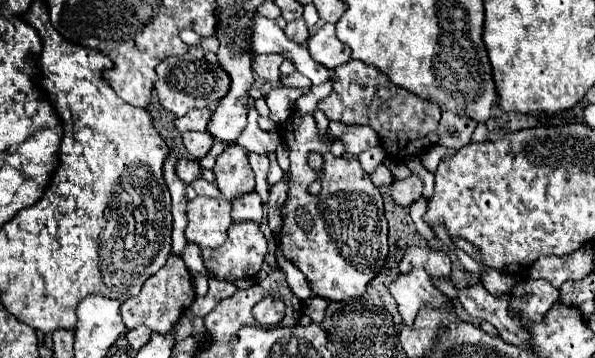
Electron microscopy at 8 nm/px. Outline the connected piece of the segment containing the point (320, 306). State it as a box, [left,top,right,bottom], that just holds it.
[304,294,328,324]

